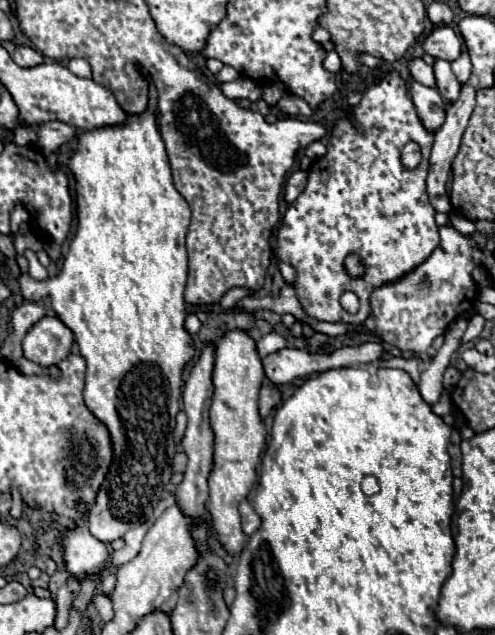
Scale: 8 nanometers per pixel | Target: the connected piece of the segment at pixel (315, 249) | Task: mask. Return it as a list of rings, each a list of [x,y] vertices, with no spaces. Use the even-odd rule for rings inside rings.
[[[386,74],[386,76],[382,76],[382,80],[380,80],[378,84],[370,86],[370,88],[364,92],[362,102],[360,102],[356,108],[352,108],[352,116],[360,122],[360,126],[364,128],[364,134],[358,134],[358,132],[356,132],[356,128],[350,124],[350,120],[348,120],[348,118],[344,118],[344,120],[336,122],[336,126],[334,126],[334,128],[332,128],[332,132],[330,132],[330,142],[328,142],[328,152],[326,152],[326,156],[324,156],[324,158],[318,158],[318,160],[310,166],[310,170],[308,170],[308,186],[306,186],[306,190],[304,190],[304,192],[302,192],[302,194],[300,194],[300,196],[290,204],[290,206],[288,206],[288,210],[286,210],[284,218],[282,218],[282,222],[284,222],[284,224],[282,224],[282,226],[280,226],[280,230],[278,230],[278,256],[280,256],[280,260],[282,260],[282,262],[288,262],[288,264],[292,264],[292,266],[296,268],[296,272],[298,272],[298,280],[296,280],[294,288],[296,288],[296,294],[298,294],[298,298],[300,298],[300,302],[302,302],[304,310],[308,312],[308,316],[318,318],[318,320],[328,320],[328,322],[352,322],[352,324],[364,324],[364,322],[366,322],[366,318],[372,314],[372,310],[370,310],[370,292],[372,292],[374,288],[384,286],[384,284],[398,282],[402,276],[406,276],[406,274],[408,274],[408,272],[412,272],[416,266],[420,266],[420,264],[422,264],[422,262],[424,262],[424,260],[434,252],[434,248],[438,248],[438,244],[440,244],[440,236],[438,236],[438,226],[436,226],[436,222],[434,222],[434,214],[436,214],[436,210],[432,208],[432,204],[430,204],[430,200],[428,200],[428,194],[426,194],[428,156],[430,156],[430,148],[432,148],[432,144],[434,144],[434,134],[432,134],[432,132],[428,132],[428,130],[422,126],[422,122],[420,122],[420,118],[418,118],[418,114],[416,114],[416,108],[414,108],[412,100],[408,98],[408,92],[406,92],[406,84],[404,84],[404,80],[402,80],[398,74]],[[410,141],[416,142],[416,144],[422,148],[422,162],[420,162],[414,170],[408,170],[408,168],[402,164],[402,160],[400,160],[404,144]],[[348,252],[360,252],[360,256],[362,256],[362,260],[364,260],[364,264],[366,264],[366,274],[364,274],[364,278],[350,280],[350,278],[348,278],[348,274],[344,274],[342,260],[344,260],[344,256],[346,256]],[[346,290],[354,292],[354,294],[360,298],[360,310],[358,310],[356,314],[348,314],[348,312],[340,306],[340,296],[342,296]]]

